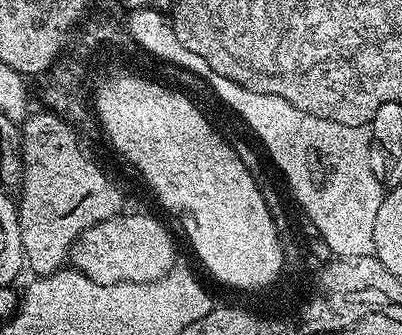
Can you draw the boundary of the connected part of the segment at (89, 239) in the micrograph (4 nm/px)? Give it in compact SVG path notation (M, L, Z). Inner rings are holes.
M121 213L83 231L72 249L70 263L95 283L159 283L173 274L176 247L171 233L154 216Z

